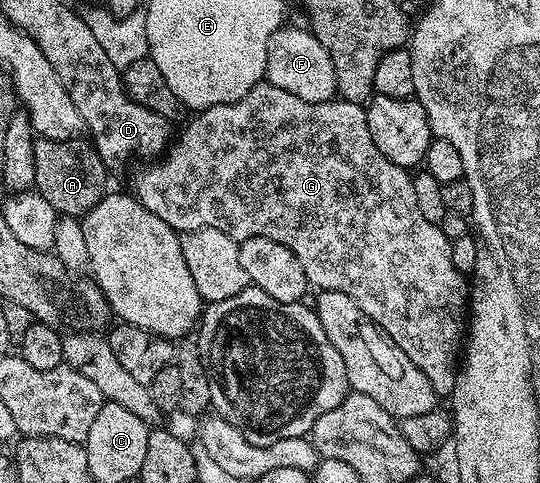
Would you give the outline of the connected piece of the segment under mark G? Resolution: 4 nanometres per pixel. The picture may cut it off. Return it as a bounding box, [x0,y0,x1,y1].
[135,82,471,397]

